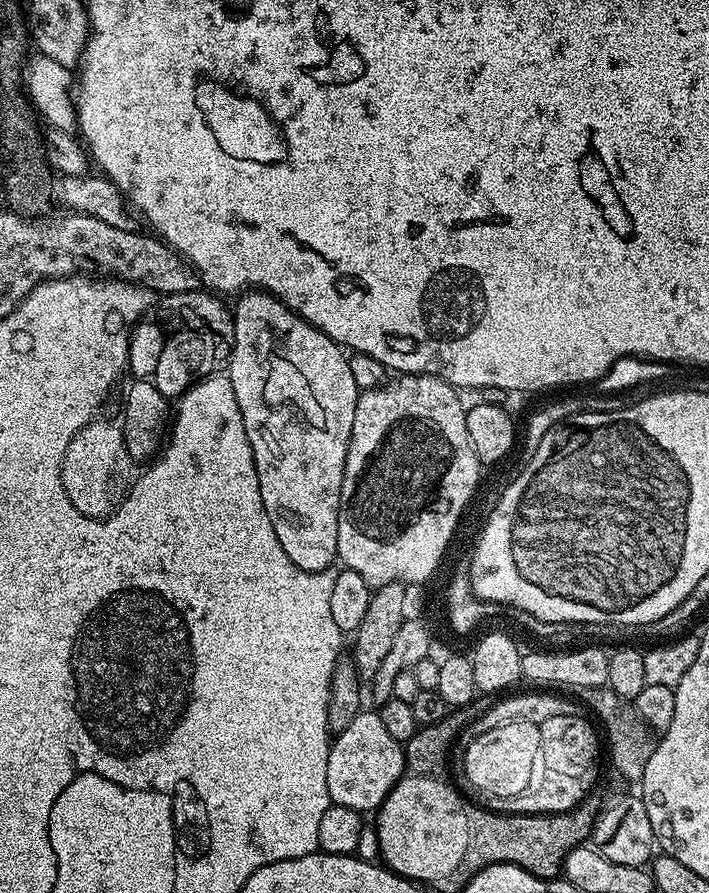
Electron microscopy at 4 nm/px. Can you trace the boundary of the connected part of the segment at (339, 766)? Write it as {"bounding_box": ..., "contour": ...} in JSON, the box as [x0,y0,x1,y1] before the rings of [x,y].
{"bounding_box":[326,710,404,814],"contour":[[[367,710],[359,711],[349,724],[341,727],[336,733],[328,749],[326,762],[326,786],[329,801],[361,814],[368,814],[371,808],[372,811],[379,809],[404,772],[404,750],[401,741],[396,741],[395,734],[388,729],[387,722],[378,713],[367,712]]]}

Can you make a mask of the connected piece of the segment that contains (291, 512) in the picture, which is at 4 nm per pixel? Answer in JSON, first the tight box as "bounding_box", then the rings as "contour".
{"bounding_box":[226,290,360,572],"contour":[[[248,290],[234,304],[234,346],[232,357],[228,360],[226,377],[234,386],[234,398],[238,398],[238,410],[242,414],[242,426],[246,430],[246,438],[254,454],[254,466],[258,470],[258,486],[262,490],[262,506],[266,506],[266,514],[270,518],[270,526],[274,526],[274,534],[278,534],[278,542],[282,542],[282,550],[286,550],[286,558],[298,566],[298,570],[307,572],[326,572],[337,563],[336,554],[338,538],[338,510],[340,509],[340,491],[342,478],[346,470],[346,454],[350,446],[350,438],[354,430],[354,410],[358,406],[360,388],[354,382],[354,374],[350,374],[350,362],[345,349],[335,344],[324,332],[319,332],[314,325],[306,322],[296,312],[292,312],[276,296],[263,290]]]}

